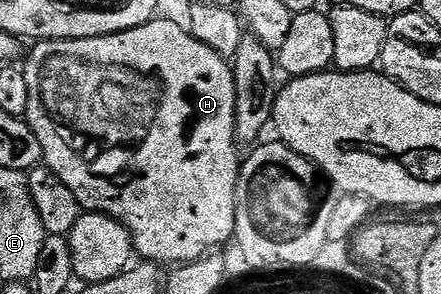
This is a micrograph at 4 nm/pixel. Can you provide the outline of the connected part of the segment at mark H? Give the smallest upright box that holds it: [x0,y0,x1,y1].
[24,17,240,265]

